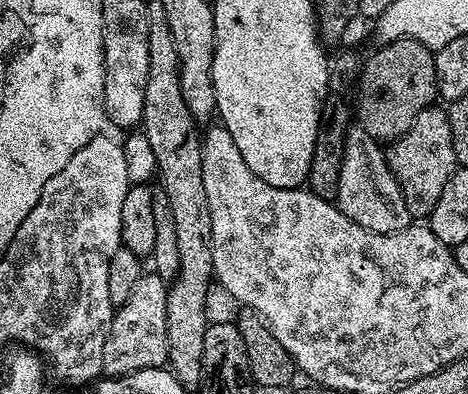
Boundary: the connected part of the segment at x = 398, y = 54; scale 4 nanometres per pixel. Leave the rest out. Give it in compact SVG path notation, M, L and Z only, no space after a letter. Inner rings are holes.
M390 40L380 47L361 65L355 84L355 120L371 138L392 142L411 130L411 122L415 122L419 110L430 107L438 99L437 62L434 49L418 40Z

